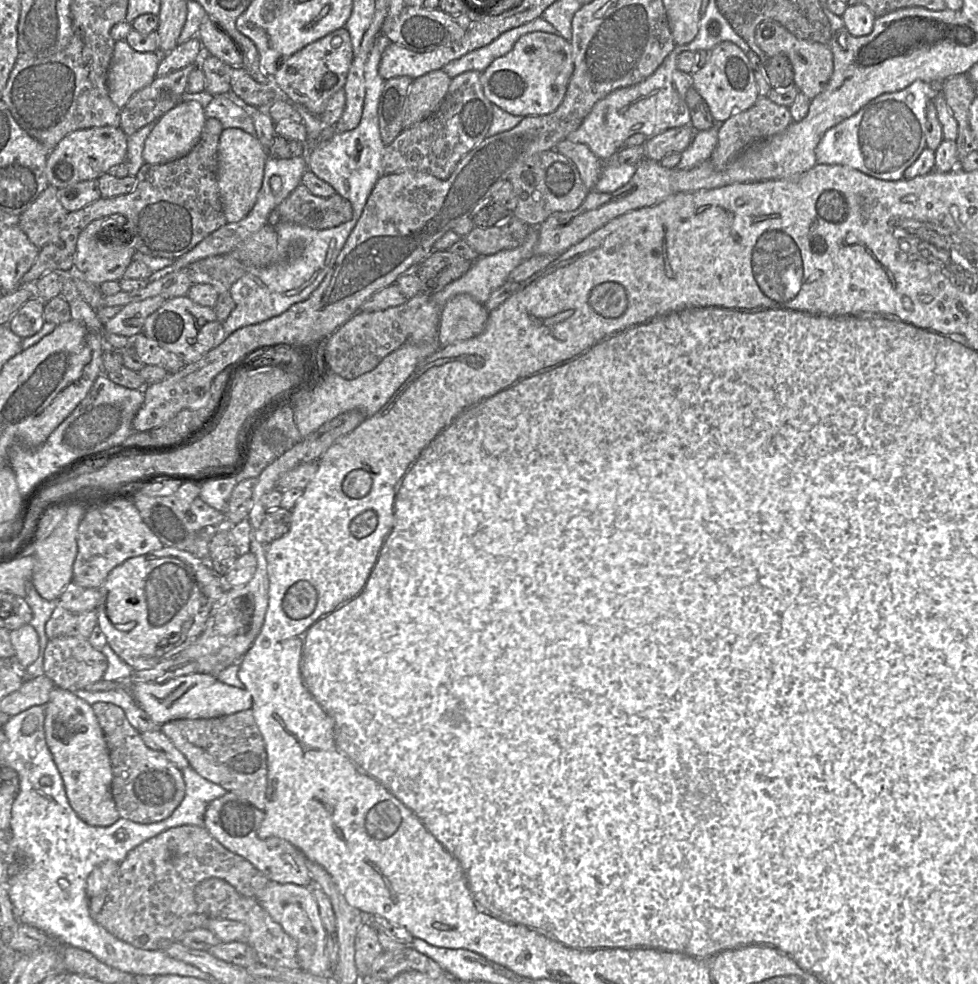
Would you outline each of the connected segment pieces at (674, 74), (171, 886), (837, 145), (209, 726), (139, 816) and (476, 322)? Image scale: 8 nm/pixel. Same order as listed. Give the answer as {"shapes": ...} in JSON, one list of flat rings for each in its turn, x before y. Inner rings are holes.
{"shapes":[[[702,18,699,20,699,30,695,40,685,45,675,45,661,65,640,83,617,89,596,102,582,124,566,139,586,145,598,158,607,161,614,158,626,139,634,134,643,134,648,139,668,129,690,125,686,93,692,87,691,74,681,72,677,68,676,59,684,51,711,51,716,45,725,41,717,36,718,22,713,21,708,26,708,32,712,36,700,34,701,23]],[[182,825,167,829,132,849,119,864,114,882,102,893,90,898,91,918,110,934,135,948,163,950,178,942,187,932,206,928,210,920,198,909,196,887,211,878,222,879,244,897,255,898,269,879,243,857,229,851,210,835,205,827]],[[917,80,900,91,885,93,874,98,856,114,824,133,815,148,816,163,847,166,881,180,898,181,903,179,905,170,916,161,926,148,927,105,941,93,942,85,941,88,937,88]],[[252,709,204,719,178,719,160,727,201,777,243,797,260,810,265,809,267,755]],[[97,702,91,706,109,750,111,792,120,817,140,824,156,823,168,818,185,796,185,782,181,770,164,755,145,745,122,708,107,702]],[[467,294,449,300,440,311,439,347,446,347,480,334,487,323,489,311,484,304]]]}

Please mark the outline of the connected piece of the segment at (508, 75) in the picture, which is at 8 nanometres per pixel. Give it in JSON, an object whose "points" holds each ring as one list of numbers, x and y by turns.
{"points":[[531,32,521,36,506,55,495,59,480,75,485,97,520,117,552,113,563,101,573,74,571,44,558,34]]}

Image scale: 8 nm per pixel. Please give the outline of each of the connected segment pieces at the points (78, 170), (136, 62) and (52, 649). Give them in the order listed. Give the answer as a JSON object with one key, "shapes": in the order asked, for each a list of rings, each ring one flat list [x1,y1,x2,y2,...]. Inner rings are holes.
{"shapes":[[[93,127,65,136,47,156,45,174,50,186,62,189,77,182,98,180,126,159,128,137,120,127]],[[125,40,115,42,107,74,112,102,122,109,136,92,150,85,159,61,158,52,137,52]],[[56,637,49,639,44,651,44,675,50,678,56,687,76,692,100,681,107,670,106,656,95,649,83,637]]]}

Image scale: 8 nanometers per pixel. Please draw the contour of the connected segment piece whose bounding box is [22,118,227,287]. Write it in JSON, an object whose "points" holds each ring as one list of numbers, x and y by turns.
{"points":[[206,119,200,140,187,155,165,164,145,163,135,176,137,184,131,193,113,198,101,197,78,211,69,212,56,240,39,250,35,263,22,277,22,286,33,287,47,272,72,273,80,233,91,222,103,217,113,214,124,216,135,250,151,257,167,259,183,256,227,224,217,183,218,145,223,130,218,119]]}

